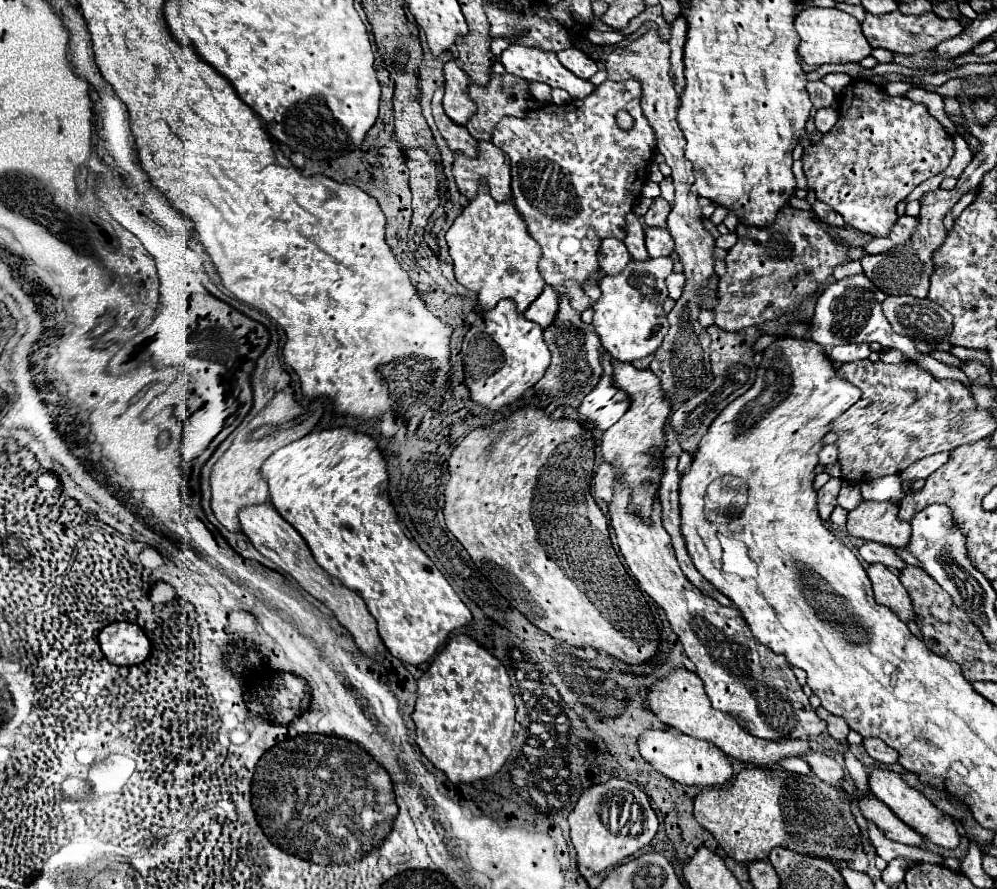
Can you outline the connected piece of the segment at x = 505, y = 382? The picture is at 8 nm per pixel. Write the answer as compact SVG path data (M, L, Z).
M502 299L492 311L476 311L476 321L464 335L462 363L470 401L488 411L500 411L542 379L550 365L550 351L542 339L542 327L524 319L512 299Z

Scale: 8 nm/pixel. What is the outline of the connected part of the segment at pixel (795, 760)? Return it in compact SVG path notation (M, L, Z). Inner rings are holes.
M786 757L786 759L780 759L776 763L780 769L786 769L786 771L792 771L792 773L802 773L802 775L808 775L812 773L808 763L802 759L802 757Z

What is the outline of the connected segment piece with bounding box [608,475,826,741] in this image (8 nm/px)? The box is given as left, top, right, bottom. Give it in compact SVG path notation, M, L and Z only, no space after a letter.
M616 475L614 495L608 503L608 517L626 565L640 587L666 611L688 659L696 665L696 673L704 681L704 689L714 709L732 715L760 739L810 739L826 731L826 721L812 709L796 675L788 667L786 657L776 655L758 643L736 607L722 607L712 597L702 595L684 577L670 535L662 527L658 497L654 497L652 515L648 519L642 517L638 509L630 505L630 489L622 485L622 475Z

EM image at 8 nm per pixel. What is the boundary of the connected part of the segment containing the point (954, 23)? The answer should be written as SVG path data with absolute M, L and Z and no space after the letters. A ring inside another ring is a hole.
M894 11L894 13L886 13L886 15L866 13L866 19L862 21L862 31L864 31L864 37L868 39L868 43L872 47L884 47L884 49L890 49L894 53L914 55L918 51L930 51L938 43L960 35L964 31L964 27L960 25L958 19L942 19L932 11L918 15L918 17Z

